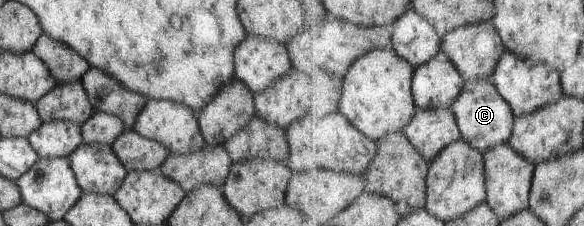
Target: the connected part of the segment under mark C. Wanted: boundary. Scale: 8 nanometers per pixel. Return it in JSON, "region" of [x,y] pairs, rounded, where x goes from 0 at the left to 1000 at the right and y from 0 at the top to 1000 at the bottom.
{"region":[[[817,350],[800,358],[798,389],[776,465],[771,469],[784,522],[784,553],[791,580],[791,619],[805,633],[820,673],[837,677],[854,642],[863,642],[880,588],[880,531],[875,473],[854,416],[853,389],[844,372],[842,350]]]}

